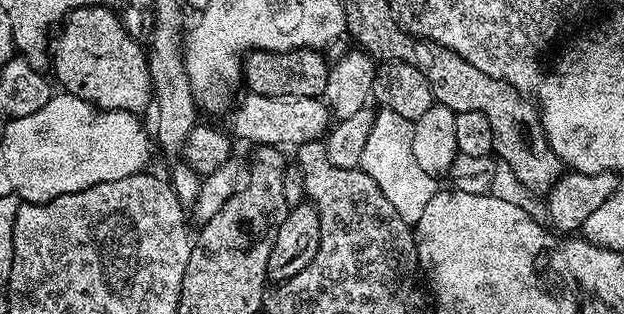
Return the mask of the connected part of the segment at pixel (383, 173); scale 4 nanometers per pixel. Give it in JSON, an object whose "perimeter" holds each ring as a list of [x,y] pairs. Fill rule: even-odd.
{"perimeter":[[[387,113],[385,117],[386,121],[381,118],[375,121],[367,136],[359,168],[384,191],[402,220],[414,226],[420,220],[422,209],[432,200],[432,196],[438,194],[440,184],[437,184],[437,177],[424,172],[412,156],[413,123],[392,113]]]}

